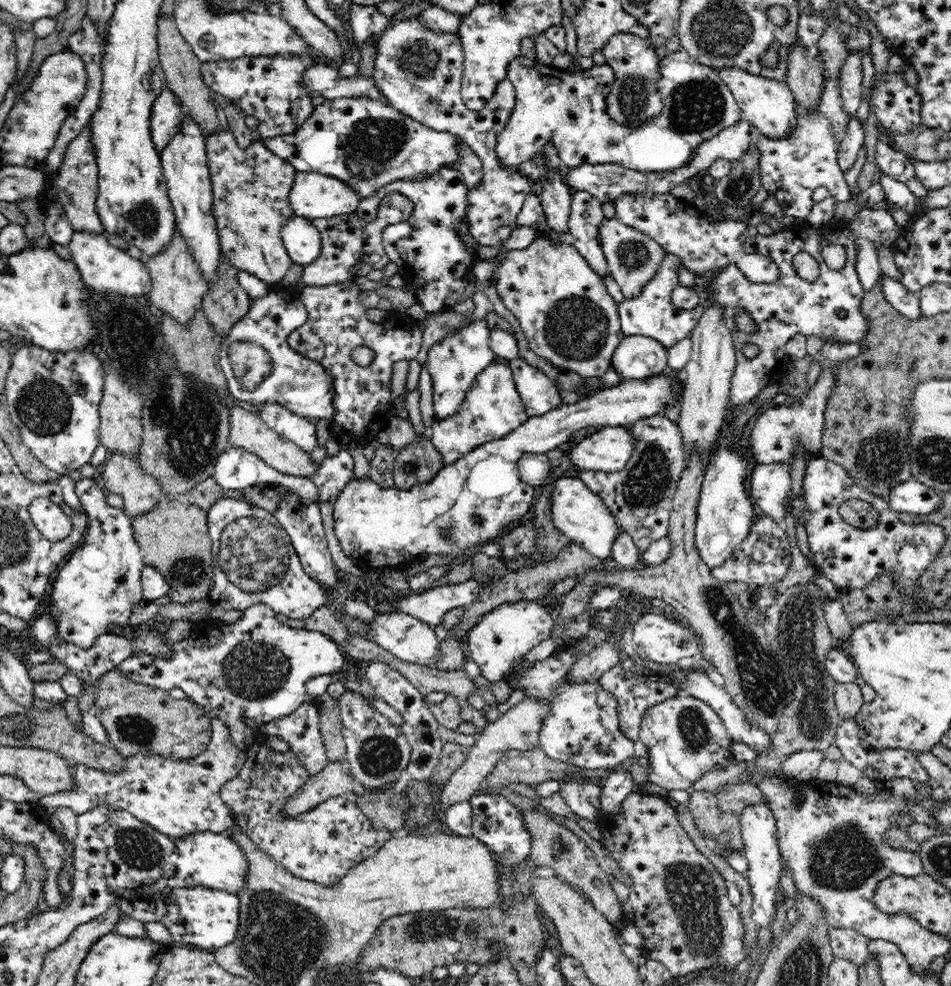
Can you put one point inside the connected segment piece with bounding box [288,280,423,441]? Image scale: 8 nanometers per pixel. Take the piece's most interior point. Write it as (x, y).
(335, 324)

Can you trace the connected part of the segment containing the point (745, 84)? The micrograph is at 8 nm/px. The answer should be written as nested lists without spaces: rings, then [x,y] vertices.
[[[716,69],[723,81],[729,86],[734,99],[741,110],[741,116],[747,120],[758,134],[764,135],[766,139],[786,139],[795,130],[796,104],[797,102],[785,81],[765,79],[763,76],[748,74],[740,70]]]

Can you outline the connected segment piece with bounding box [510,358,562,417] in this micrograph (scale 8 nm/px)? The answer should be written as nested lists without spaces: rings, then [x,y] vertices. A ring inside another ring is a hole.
[[[520,358],[512,360],[510,368],[516,390],[523,400],[528,416],[546,415],[547,412],[560,407],[562,404],[560,391],[544,372]]]

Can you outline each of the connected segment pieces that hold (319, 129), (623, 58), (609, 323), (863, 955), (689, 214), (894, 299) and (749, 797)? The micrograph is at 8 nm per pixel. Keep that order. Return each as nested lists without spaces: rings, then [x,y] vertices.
[[[340,97],[325,99],[292,135],[264,139],[276,156],[291,162],[300,172],[333,176],[351,185],[360,199],[400,178],[426,178],[437,169],[456,167],[457,136],[435,129],[402,114],[385,99]]]
[[[618,33],[603,47],[602,54],[605,56],[605,64],[612,67],[616,73],[616,83],[607,98],[610,115],[627,128],[633,128],[659,113],[663,102],[657,92],[659,60],[654,46],[635,34]]]
[[[536,237],[527,248],[508,252],[492,273],[492,278],[492,287],[498,290],[498,296],[510,314],[518,319],[530,349],[540,358],[563,372],[576,372],[585,378],[602,377],[612,367],[614,352],[625,338],[621,330],[619,305],[608,293],[602,277],[594,272],[569,240],[558,243]]]
[[[830,929],[830,946],[835,958],[849,960],[858,967],[868,960],[868,938],[854,929]]]
[[[640,192],[624,194],[613,202],[615,217],[626,226],[636,228],[655,240],[665,253],[678,256],[681,265],[694,274],[715,274],[725,265],[734,263],[750,279],[757,282],[773,282],[777,279],[777,266],[767,257],[758,254],[747,255],[743,244],[749,237],[748,222],[725,219],[708,222],[704,215],[694,210],[692,204],[671,193],[652,194]]]
[[[887,275],[882,277],[882,289],[886,298],[886,301],[895,309],[898,313],[910,320],[916,321],[923,318],[923,313],[920,307],[920,298],[918,293],[909,292],[900,281],[894,280]]]
[[[726,784],[716,796],[723,812],[736,814],[738,817],[741,816],[742,810],[746,806],[754,806],[765,802],[763,793],[756,785],[751,784],[730,784],[730,786]]]

